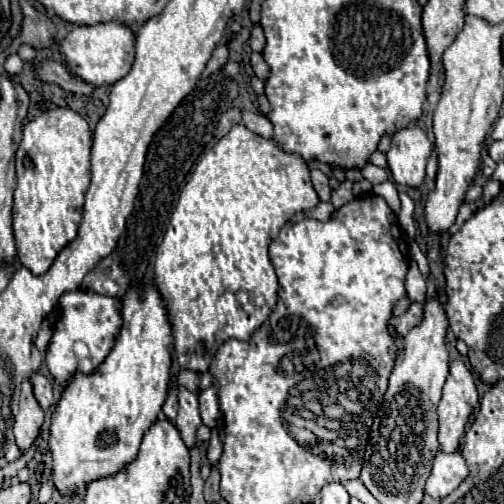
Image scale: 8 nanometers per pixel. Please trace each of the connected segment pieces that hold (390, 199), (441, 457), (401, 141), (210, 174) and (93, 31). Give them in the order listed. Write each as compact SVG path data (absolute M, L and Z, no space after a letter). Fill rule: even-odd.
M385 181L385 183L381 183L381 185L375 185L373 191L387 201L387 205L391 207L391 211L393 211L395 215L399 215L399 211L401 211L401 201L399 201L399 195L397 195L397 189L395 189L395 183L393 183L393 181Z
M439 451L433 461L433 469L427 479L425 493L431 495L433 499L443 499L451 491L455 491L455 487L459 487L459 483L465 477L467 477L467 465L461 453L459 451L455 453Z
M403 127L391 137L387 163L393 181L407 187L419 187L425 179L425 165L431 157L431 141L419 127Z
M243 125L231 127L213 149L199 157L191 181L179 195L155 261L155 287L165 301L177 363L183 369L205 373L219 343L231 337L247 341L267 319L275 307L279 287L267 253L269 241L287 219L299 211L311 211L317 205L319 197L311 185L309 167L303 159L281 151L275 141L255 135Z
M99 23L99 25L83 25L73 27L69 35L61 41L57 41L57 51L65 55L65 67L79 77L81 81L101 87L101 85L113 85L119 81L127 71L131 69L133 57L135 57L135 35L127 25L121 23Z

